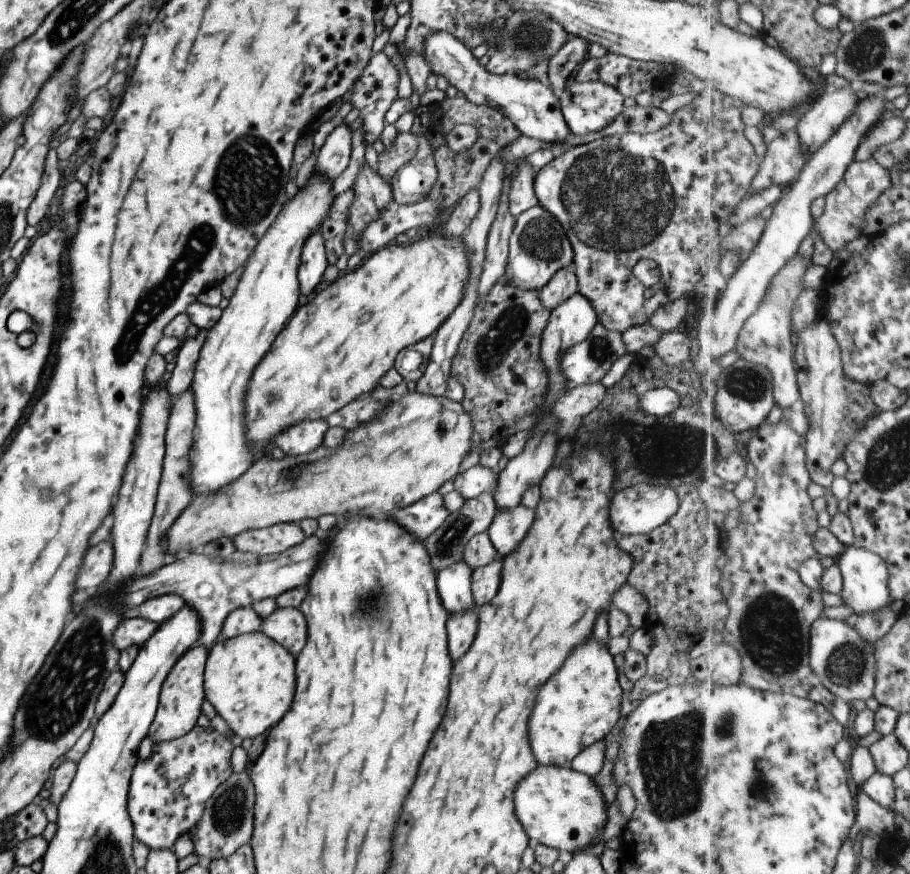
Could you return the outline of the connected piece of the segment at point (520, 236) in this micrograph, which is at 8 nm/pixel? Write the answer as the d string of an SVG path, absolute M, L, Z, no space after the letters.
M541 205L526 210L515 218L509 241L508 263L504 276L514 287L528 290L542 289L555 276L556 272L573 264L573 249L561 223Z

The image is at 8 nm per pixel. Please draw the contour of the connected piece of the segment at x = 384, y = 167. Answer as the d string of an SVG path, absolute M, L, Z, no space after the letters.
M398 133L396 142L378 156L378 174L388 183L404 164L407 164L417 150L417 136L412 133Z

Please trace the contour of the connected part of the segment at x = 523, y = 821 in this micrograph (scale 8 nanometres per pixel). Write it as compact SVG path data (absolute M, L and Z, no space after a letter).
M538 765L514 792L516 818L529 838L542 845L570 852L590 849L594 839L608 832L608 807L592 777L574 771L570 766Z

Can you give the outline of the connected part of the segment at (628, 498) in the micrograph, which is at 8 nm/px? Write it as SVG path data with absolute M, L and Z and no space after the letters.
M640 484L613 492L609 506L610 524L617 536L644 535L665 524L678 511L679 499L671 487Z

